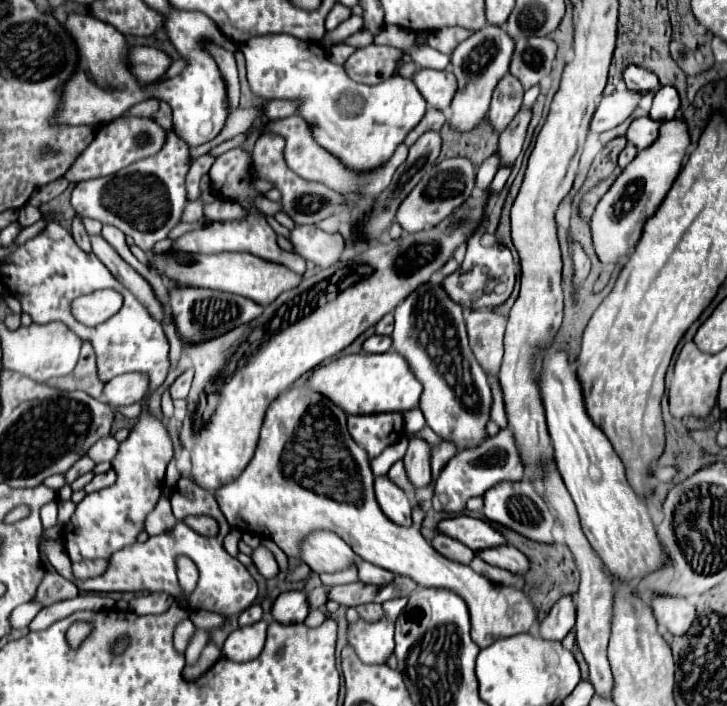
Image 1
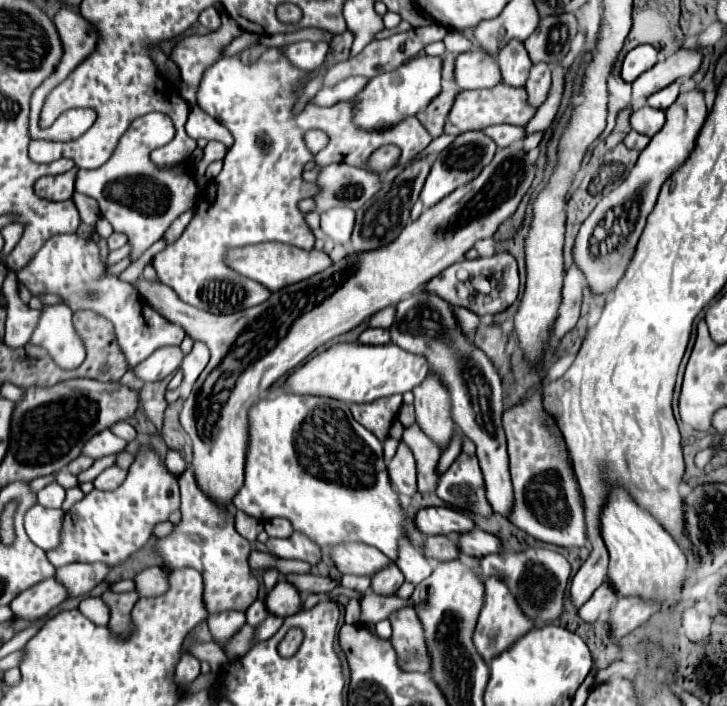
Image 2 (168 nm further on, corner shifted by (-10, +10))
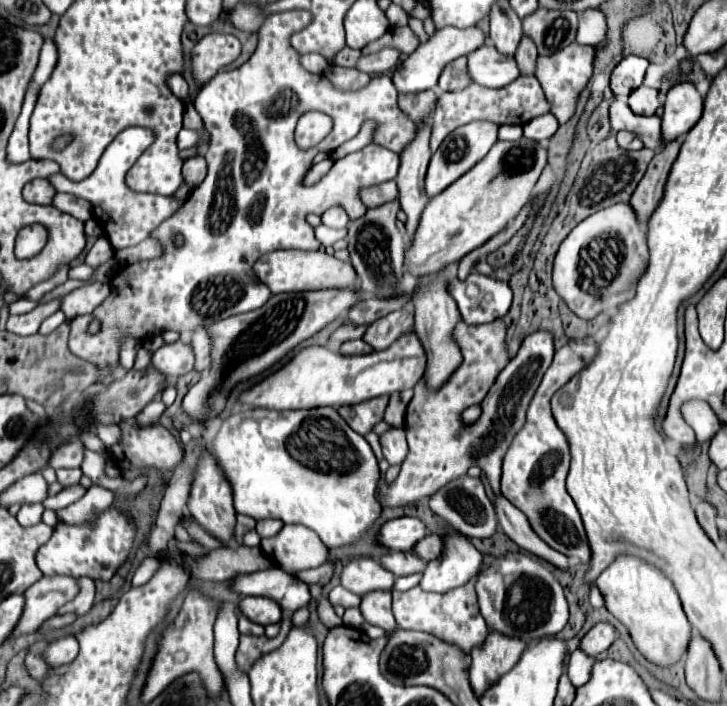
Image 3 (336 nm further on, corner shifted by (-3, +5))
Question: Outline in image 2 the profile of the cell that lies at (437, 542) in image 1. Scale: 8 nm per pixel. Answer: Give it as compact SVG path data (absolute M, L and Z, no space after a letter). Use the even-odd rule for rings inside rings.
M434 535L426 537L424 541L424 557L432 561L452 561L460 555L456 541L444 537L444 535Z

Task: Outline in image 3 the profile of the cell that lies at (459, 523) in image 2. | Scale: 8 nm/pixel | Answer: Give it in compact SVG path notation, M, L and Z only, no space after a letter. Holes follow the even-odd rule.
M403 516L403 518L387 522L381 528L379 542L395 550L413 550L415 544L425 536L427 536L427 528L419 518Z

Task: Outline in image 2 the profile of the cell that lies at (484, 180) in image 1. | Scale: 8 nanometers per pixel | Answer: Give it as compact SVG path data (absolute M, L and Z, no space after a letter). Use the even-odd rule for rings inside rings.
M554 65L552 67L552 87L548 91L548 97L546 101L540 105L540 109L536 111L536 115L532 117L532 121L526 125L526 133L534 133L534 131L544 131L552 125L556 113L558 113L558 107L560 107L560 101L562 101L562 93L564 93L564 77L568 73L568 67L562 67L562 65Z

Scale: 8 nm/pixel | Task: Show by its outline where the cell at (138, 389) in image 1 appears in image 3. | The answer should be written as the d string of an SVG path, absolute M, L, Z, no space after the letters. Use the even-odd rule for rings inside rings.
M177 340L173 344L163 344L159 350L153 352L151 366L161 372L165 378L177 378L193 370L193 350L189 344Z

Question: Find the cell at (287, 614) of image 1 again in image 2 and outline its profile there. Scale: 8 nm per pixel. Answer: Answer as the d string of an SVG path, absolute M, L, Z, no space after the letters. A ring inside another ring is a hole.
M278 581L274 585L274 589L266 595L264 605L268 609L268 613L278 615L278 617L288 617L300 611L300 593L296 591L296 587L292 587L286 581Z

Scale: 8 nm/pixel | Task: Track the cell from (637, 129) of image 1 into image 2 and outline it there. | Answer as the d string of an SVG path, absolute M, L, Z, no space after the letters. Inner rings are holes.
M640 107L632 111L630 115L630 127L642 135L654 137L664 127L664 111L658 111L654 107Z

